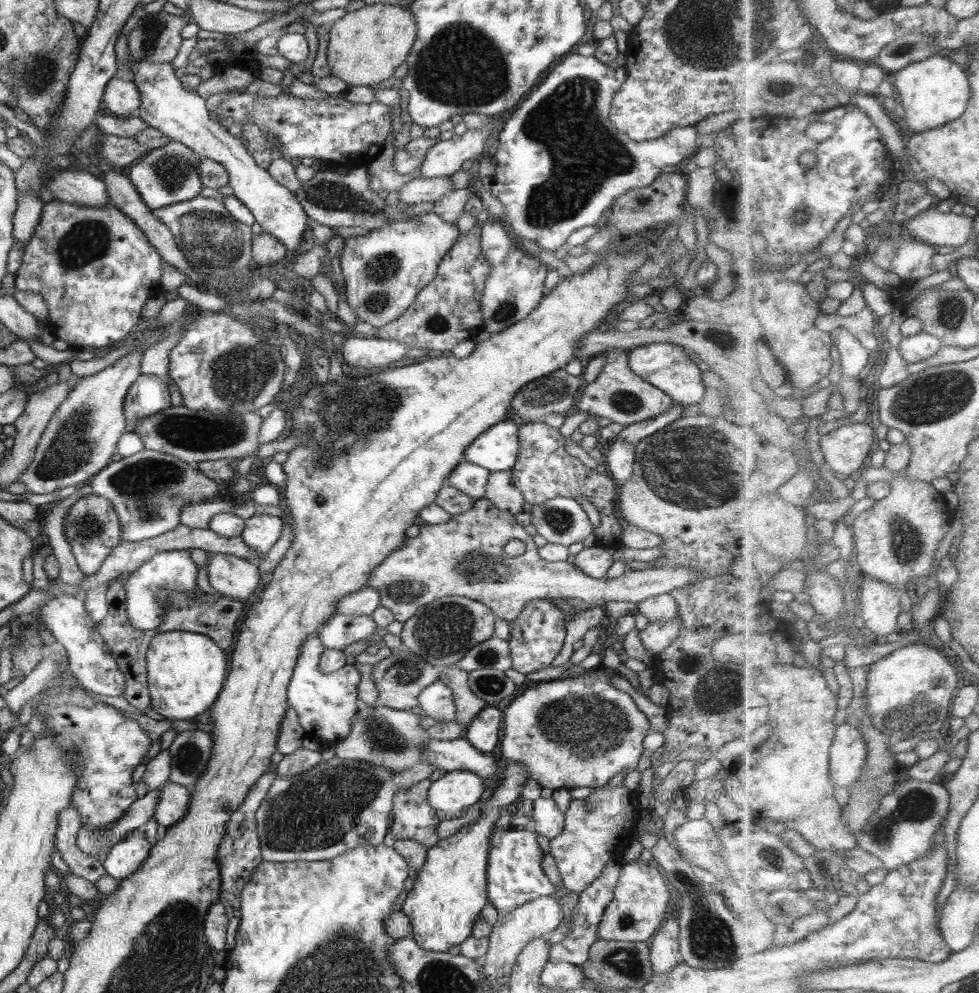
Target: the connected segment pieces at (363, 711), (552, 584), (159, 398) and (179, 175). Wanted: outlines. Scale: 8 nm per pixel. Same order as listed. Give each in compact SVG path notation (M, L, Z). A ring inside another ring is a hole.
M358 700L357 704L358 714L352 718L350 734L344 740L338 740L333 746L334 756L348 762L382 765L394 773L422 762L422 751L424 751L424 743L430 739L428 736L430 729L422 728L420 713L394 710L380 704L370 708L370 706L365 706L362 700Z
M484 496L474 504L471 510L465 514L453 515L447 524L422 524L420 535L417 538L408 538L402 548L395 549L391 554L371 573L366 587L378 590L380 593L380 605L394 613L394 620L406 622L412 618L416 611L423 605L428 605L436 598L443 596L464 596L486 604L496 614L498 619L507 621L518 618L522 609L529 601L548 598L578 598L590 606L597 600L626 601L639 603L640 601L661 594L669 594L676 588L686 587L697 581L699 574L691 568L656 568L647 570L630 570L625 568L623 576L612 580L594 579L586 576L572 561L547 562L540 558L538 546L533 538L526 533L524 526L520 526L515 515L495 508L490 500ZM512 539L522 540L526 546L526 553L516 557L504 555L504 546Z
M141 374L132 383L124 397L126 431L134 431L142 418L166 410L170 403L170 390L163 377Z
M168 141L161 148L150 150L139 161L126 169L126 174L142 196L146 206L151 209L178 204L200 196L204 186L200 180L199 165L202 157L178 141Z

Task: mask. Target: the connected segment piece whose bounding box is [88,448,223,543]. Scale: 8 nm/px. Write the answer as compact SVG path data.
M144 449L103 468L88 480L92 493L108 500L121 523L122 542L143 542L175 530L183 507L222 496L220 484L172 454Z

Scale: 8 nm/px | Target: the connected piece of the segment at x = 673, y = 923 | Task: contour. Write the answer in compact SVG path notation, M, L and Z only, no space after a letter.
M665 918L660 928L654 933L652 946L649 950L649 959L654 974L665 974L678 962L678 920Z

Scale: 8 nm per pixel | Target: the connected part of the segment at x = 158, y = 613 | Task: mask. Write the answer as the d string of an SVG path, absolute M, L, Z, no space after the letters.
M189 549L159 552L151 560L142 564L140 568L130 574L124 583L124 587L126 587L126 614L130 623L137 630L144 631L155 630L162 623L168 606L164 602L156 600L156 591L160 587L184 591L184 593L190 593L192 597L202 595L204 592L196 584L198 572L198 566L194 564Z

